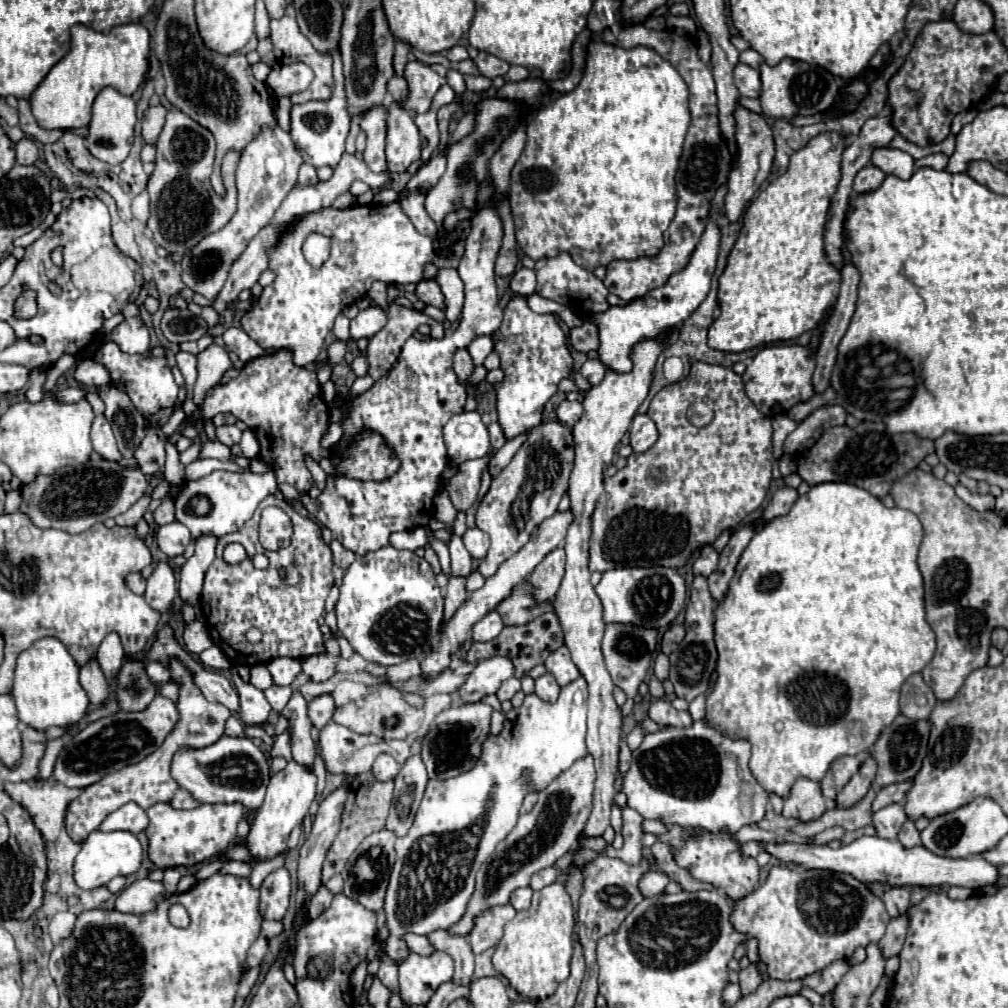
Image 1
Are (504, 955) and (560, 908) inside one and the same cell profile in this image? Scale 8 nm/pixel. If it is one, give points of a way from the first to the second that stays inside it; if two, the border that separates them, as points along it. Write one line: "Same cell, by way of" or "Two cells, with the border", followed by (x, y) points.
Same cell, by way of (538, 941)

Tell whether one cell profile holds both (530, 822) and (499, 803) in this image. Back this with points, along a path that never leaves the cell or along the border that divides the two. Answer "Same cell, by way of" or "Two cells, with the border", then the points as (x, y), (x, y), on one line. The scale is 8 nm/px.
Two cells, with the border (475, 882), (478, 869), (482, 866), (482, 863), (494, 854), (496, 847), (512, 832), (519, 819), (519, 814), (521, 814)

